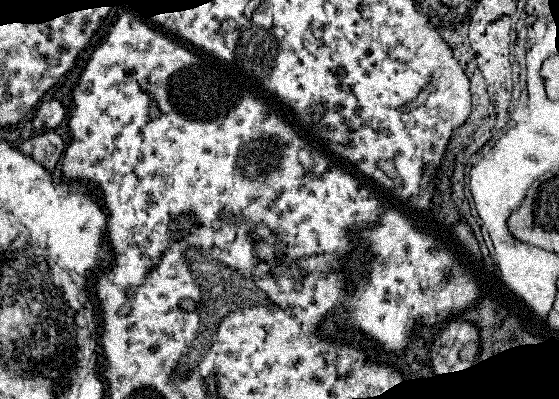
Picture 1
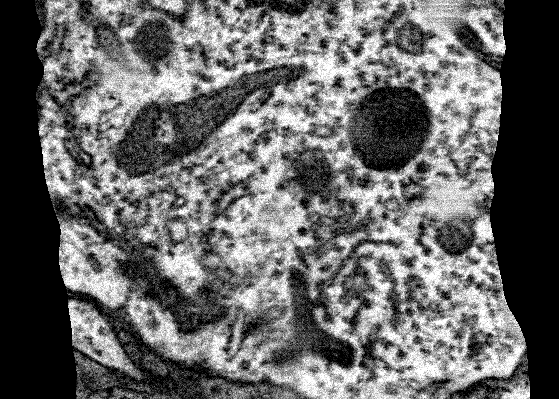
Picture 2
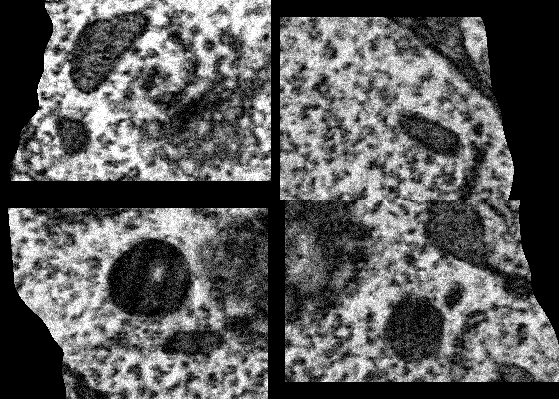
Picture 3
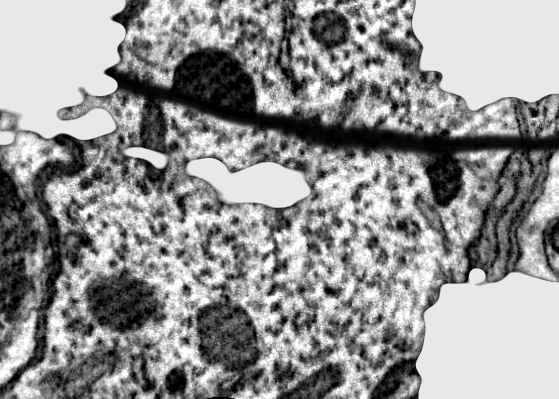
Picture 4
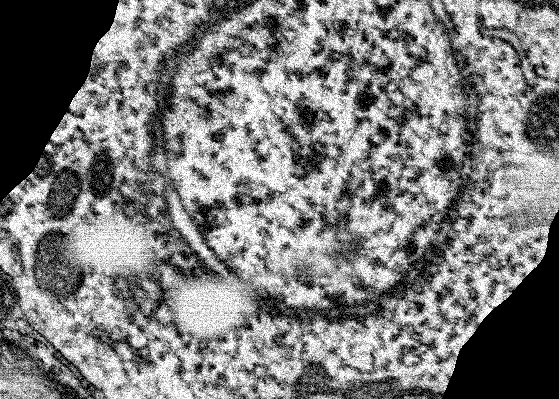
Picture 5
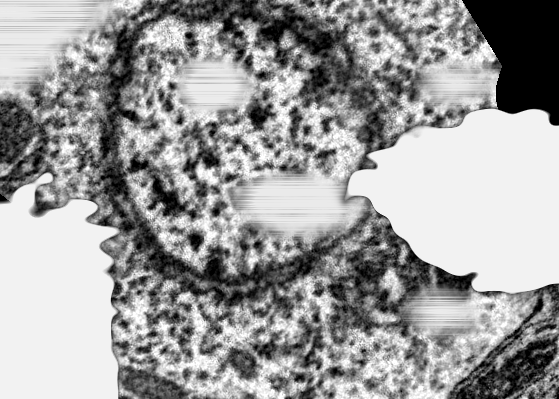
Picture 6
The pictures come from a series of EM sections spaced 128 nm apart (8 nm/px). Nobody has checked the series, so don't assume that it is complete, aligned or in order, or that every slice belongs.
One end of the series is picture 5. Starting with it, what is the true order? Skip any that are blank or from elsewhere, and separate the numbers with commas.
5, 6, 3, 4, 2, 1

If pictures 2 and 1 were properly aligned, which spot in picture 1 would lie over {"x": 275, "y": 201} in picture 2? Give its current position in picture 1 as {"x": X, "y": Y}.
{"x": 295, "y": 187}

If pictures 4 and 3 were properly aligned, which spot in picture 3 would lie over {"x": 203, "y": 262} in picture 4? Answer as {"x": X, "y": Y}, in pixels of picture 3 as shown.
{"x": 370, "y": 254}

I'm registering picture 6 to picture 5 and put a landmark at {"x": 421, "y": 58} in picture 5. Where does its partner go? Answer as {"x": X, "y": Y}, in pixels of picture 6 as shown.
{"x": 133, "y": 63}

